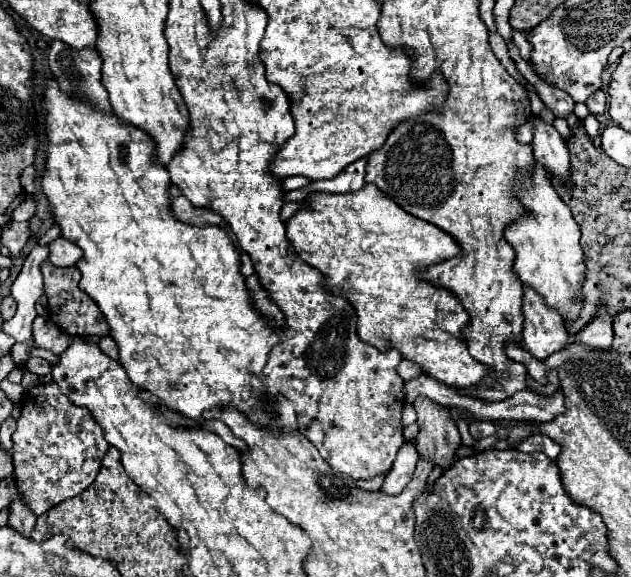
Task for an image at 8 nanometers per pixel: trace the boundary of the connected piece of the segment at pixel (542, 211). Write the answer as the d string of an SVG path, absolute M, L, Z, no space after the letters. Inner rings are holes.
M537 161L533 163L531 183L531 187L513 189L525 209L525 215L505 227L505 239L517 251L515 273L521 283L531 285L545 297L549 307L555 307L561 317L571 323L581 311L581 285L585 279L583 251L579 245L581 231L571 215L571 209L555 193L547 179L547 173Z

